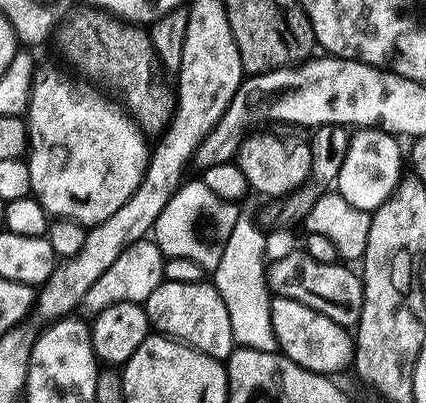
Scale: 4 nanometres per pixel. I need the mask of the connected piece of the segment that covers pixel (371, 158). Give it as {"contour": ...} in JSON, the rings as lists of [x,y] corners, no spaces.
{"contour":[[[360,127],[351,132],[347,153],[336,180],[336,191],[351,206],[372,213],[392,196],[402,179],[402,153],[397,141],[393,134],[379,127]]]}

